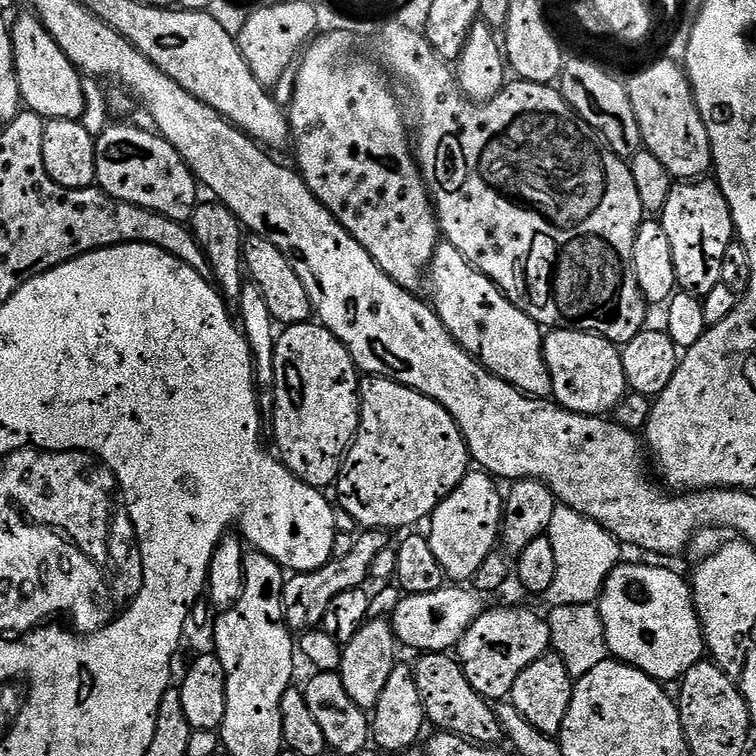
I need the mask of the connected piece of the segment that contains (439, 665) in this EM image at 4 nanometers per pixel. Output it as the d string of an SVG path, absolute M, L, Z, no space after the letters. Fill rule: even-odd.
M426 652L414 664L412 673L414 682L418 682L418 694L424 699L424 714L433 729L442 732L453 732L463 740L485 746L499 745L502 740L500 723L496 717L496 709L489 701L470 686L464 668L455 655L447 652Z

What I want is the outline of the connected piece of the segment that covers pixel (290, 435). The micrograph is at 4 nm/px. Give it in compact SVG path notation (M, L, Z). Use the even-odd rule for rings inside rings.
M309 322L307 324L289 324L283 329L284 332L275 337L275 344L272 348L273 362L270 369L271 375L276 375L276 417L272 420L272 428L276 431L276 444L280 447L278 451L279 459L295 474L297 480L306 482L312 488L328 490L335 485L336 477L340 474L340 466L344 462L344 457L348 455L348 450L356 439L356 431L360 425L360 382L361 373L352 361L351 354L346 350L346 346L328 328L319 322Z

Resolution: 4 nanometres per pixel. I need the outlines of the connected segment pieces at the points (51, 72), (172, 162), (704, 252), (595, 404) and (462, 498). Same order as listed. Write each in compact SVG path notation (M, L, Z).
M25 10L16 21L11 21L10 31L23 107L29 112L37 112L45 121L80 120L84 112L84 84L80 81L82 73L72 65L70 58L66 58L62 46L54 42L40 17Z
M112 124L104 133L96 136L96 184L110 198L142 206L146 210L181 222L191 221L192 212L198 203L198 181L196 175L186 166L182 154L178 154L178 150L174 150L174 146L170 146L170 142L166 142L155 131L147 132L146 129L135 128L132 124Z
M708 178L677 183L658 219L666 230L666 238L670 238L670 250L674 250L677 289L701 298L710 294L714 286L721 284L726 246L734 243L732 211L719 184Z
M568 328L549 331L544 337L544 361L550 370L552 396L555 403L559 407L583 416L604 418L615 413L616 408L622 402L622 398L628 395L630 391L626 370L622 370L620 354L621 349L617 345L612 344L606 338L595 336L589 332L571 332Z
M469 470L456 489L433 510L426 535L430 550L434 550L434 558L438 558L449 581L471 581L478 574L478 566L497 547L504 519L504 496L499 486L487 472Z

